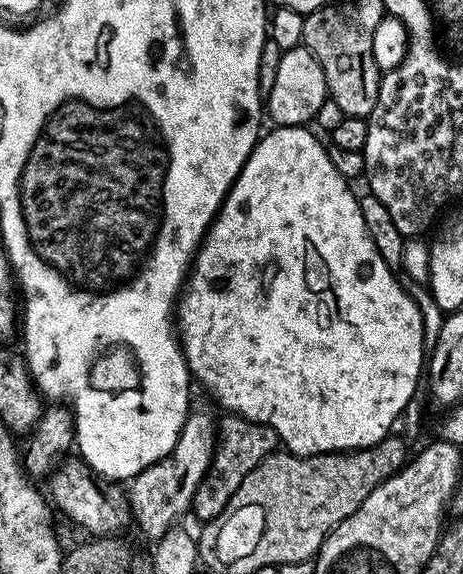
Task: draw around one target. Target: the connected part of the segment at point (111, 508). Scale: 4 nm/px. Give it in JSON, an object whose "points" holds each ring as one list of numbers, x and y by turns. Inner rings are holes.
{"points":[[79,459,65,460,51,474,51,481,51,504,59,512,61,509,74,524,89,529,92,535,112,535,108,533,116,533,124,524,129,524,130,510,125,490,116,483,101,483,95,472,85,465,83,461]]}

